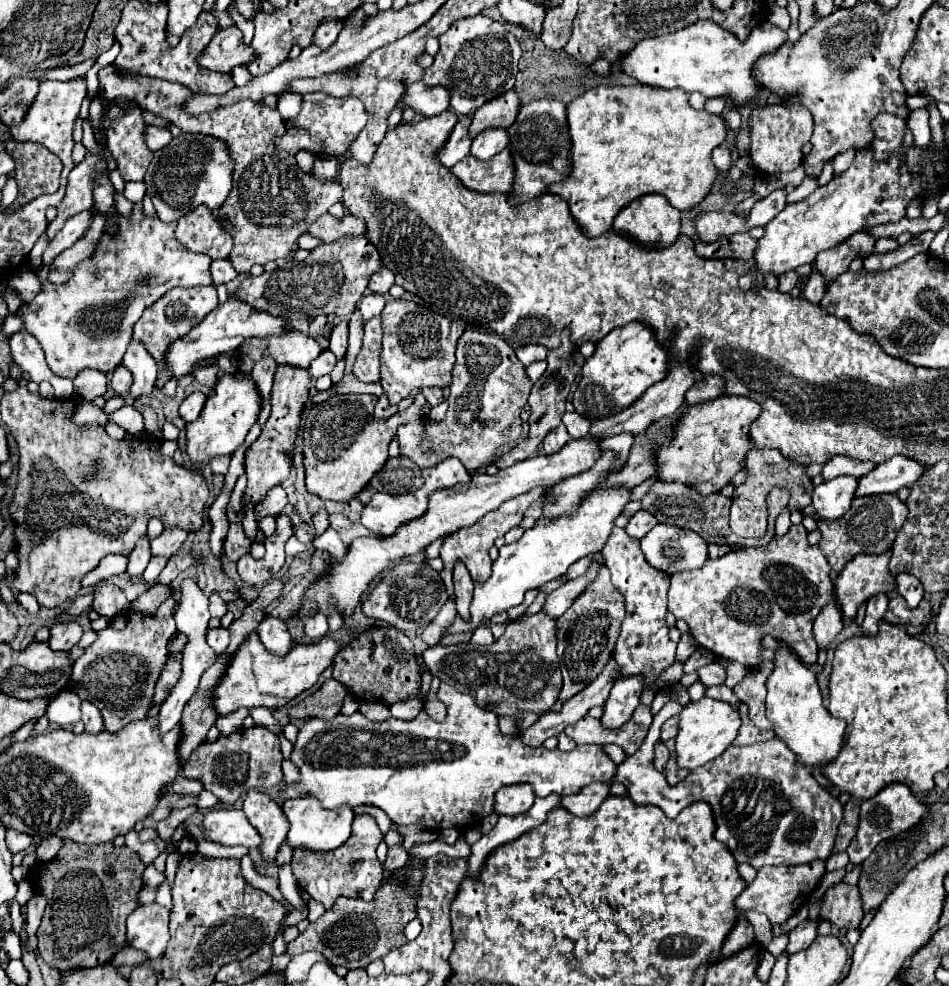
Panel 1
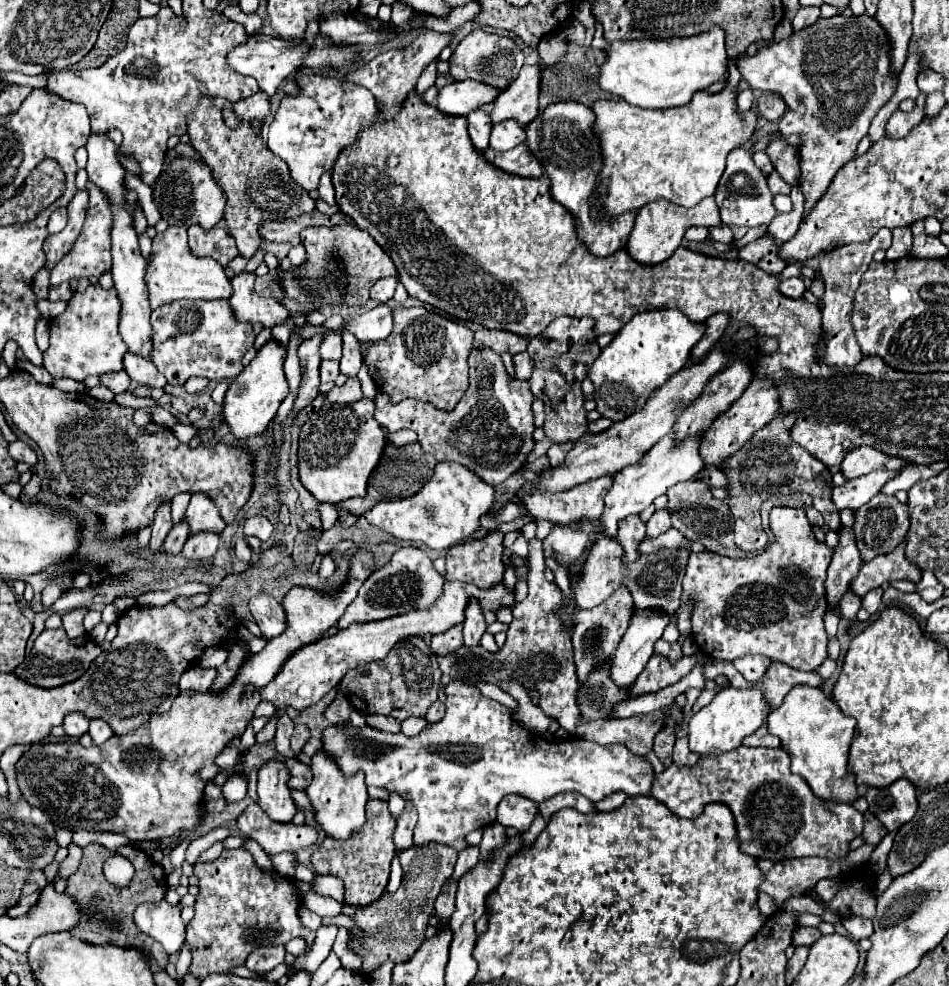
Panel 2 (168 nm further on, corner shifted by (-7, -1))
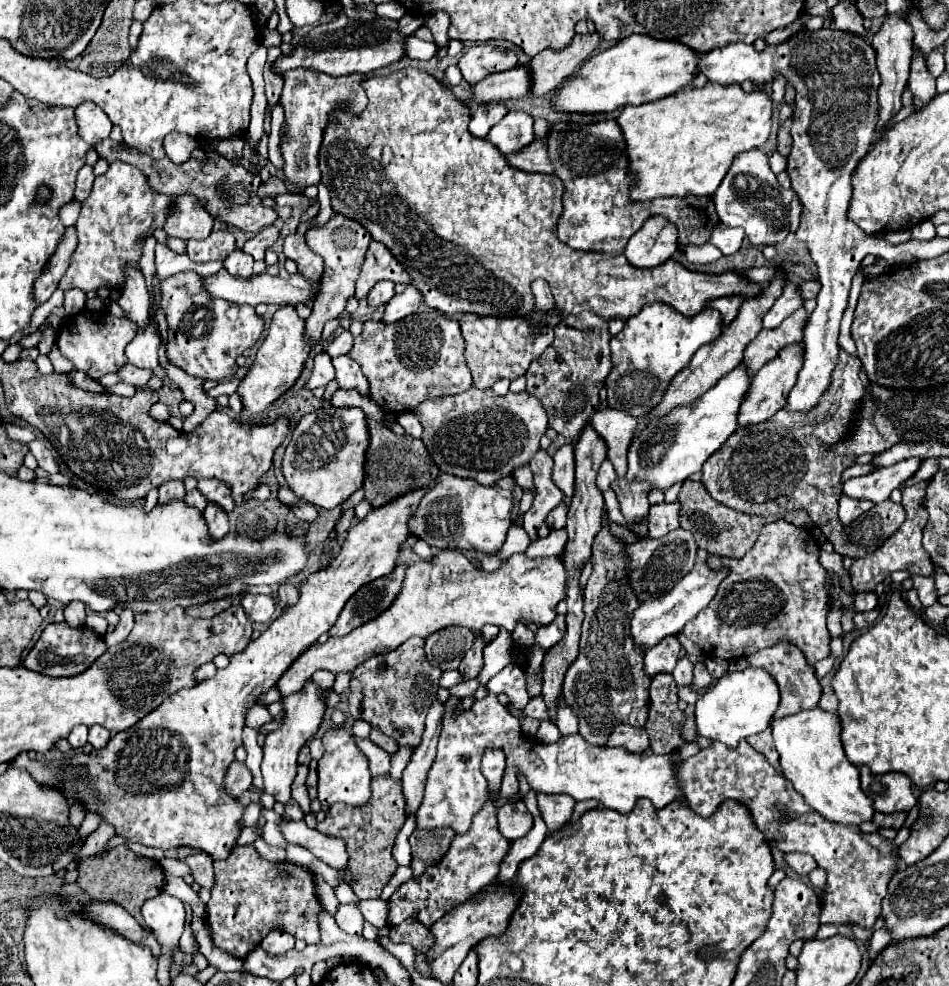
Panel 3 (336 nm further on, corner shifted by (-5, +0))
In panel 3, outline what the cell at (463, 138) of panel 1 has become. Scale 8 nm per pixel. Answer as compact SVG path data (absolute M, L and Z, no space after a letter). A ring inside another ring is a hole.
M491 102L491 104L481 104L473 110L471 122L469 122L469 132L477 138L485 138L487 132L493 128L493 124L497 124L505 114L507 114L507 106L501 102Z

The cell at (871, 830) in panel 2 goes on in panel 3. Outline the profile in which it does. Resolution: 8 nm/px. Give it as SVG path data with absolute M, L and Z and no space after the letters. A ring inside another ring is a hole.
M877 812L873 822L879 824L881 828L895 828L895 830L899 830L905 824L905 820L907 820L907 812L897 812L897 814L881 814L881 812Z

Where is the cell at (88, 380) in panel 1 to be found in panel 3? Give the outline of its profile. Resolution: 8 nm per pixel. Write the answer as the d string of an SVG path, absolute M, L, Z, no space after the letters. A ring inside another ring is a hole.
M127 364L127 366L123 366L123 370L119 370L119 376L127 384L143 388L143 386L147 386L149 378L153 376L153 370L145 370L145 368L137 368L133 364Z

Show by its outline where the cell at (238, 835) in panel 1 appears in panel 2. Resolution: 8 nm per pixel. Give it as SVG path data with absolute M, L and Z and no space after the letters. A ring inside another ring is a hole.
M253 803L249 805L235 821L237 831L245 839L257 841L267 855L279 855L283 851L297 851L315 845L317 841L317 829L309 825L277 825L275 821L269 821L265 813Z

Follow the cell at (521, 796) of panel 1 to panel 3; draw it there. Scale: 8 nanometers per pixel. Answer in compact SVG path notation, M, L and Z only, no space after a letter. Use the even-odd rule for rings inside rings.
M523 802L503 804L499 808L499 832L509 840L523 838L533 826L533 816Z

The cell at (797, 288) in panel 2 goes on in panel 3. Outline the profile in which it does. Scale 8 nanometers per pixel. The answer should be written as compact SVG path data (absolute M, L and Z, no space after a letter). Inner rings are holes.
M787 282L783 294L775 300L773 308L765 314L763 318L763 328L777 328L791 312L795 312L795 308L803 306L803 300L799 300L799 292L795 292L797 284Z

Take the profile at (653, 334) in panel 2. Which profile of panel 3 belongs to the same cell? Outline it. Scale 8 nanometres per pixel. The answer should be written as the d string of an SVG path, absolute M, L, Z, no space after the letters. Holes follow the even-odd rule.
M647 304L637 316L629 318L625 328L611 340L613 370L605 380L609 408L645 418L661 402L673 376L687 368L693 354L707 342L713 342L721 332L723 320L713 308L705 308L697 316L687 318L667 304Z

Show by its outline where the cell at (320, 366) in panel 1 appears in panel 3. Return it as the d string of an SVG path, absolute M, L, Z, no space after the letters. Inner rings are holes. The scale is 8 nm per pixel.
M321 352L315 356L315 368L311 372L311 378L307 380L307 388L313 390L317 386L327 386L327 382L331 382L335 378L335 370L331 364L331 356L327 352Z

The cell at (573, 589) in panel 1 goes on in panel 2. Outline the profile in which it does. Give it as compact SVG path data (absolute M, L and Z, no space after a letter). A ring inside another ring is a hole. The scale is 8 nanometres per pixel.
M601 537L601 541L593 543L591 551L587 553L587 557L583 561L583 569L573 579L575 609L595 607L595 605L603 603L617 589L617 585L627 585L637 609L661 607L665 613L669 613L671 621L665 628L662 638L673 643L680 637L675 612L679 608L681 577L685 575L687 559L689 559L689 553L657 553L657 555L641 555L641 561L635 561L633 565L623 565L621 563L621 545L615 539Z

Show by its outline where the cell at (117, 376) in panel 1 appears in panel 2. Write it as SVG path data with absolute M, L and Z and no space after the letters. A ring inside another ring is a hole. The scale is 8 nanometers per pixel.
M127 353L123 365L131 381L139 385L147 385L147 387L165 387L167 385L165 377L161 377L161 373L157 371L157 367L151 361L145 361L133 353Z

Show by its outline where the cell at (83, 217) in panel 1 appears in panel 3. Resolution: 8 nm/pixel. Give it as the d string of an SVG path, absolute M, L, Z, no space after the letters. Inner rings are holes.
M125 162L109 164L109 170L95 178L89 198L83 202L77 228L77 250L73 252L71 264L59 282L61 290L81 288L85 292L99 288L119 288L125 284L123 268L133 264L139 268L143 242L157 228L165 226L167 214L173 206L173 196L155 192L145 174Z

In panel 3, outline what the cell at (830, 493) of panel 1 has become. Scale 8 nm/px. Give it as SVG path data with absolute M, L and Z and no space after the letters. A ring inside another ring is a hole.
M909 458L903 462L897 462L887 468L879 468L867 476L849 478L843 484L843 494L851 498L863 498L871 502L885 502L889 500L891 492L899 488L905 480L909 480L921 466L921 458Z

